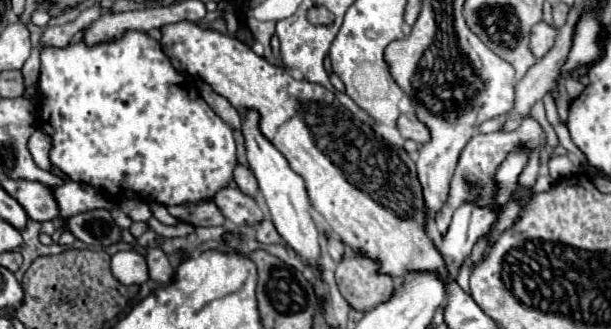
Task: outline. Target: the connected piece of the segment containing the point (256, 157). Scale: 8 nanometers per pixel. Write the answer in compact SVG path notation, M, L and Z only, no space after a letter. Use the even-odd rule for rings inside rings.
M248 109L244 113L242 119L242 135L244 135L244 147L246 147L246 157L248 157L248 165L252 169L252 173L258 179L260 191L264 195L264 201L270 209L272 221L278 229L278 233L282 235L282 239L286 241L288 247L292 247L302 261L306 261L310 265L312 271L316 271L318 265L318 257L320 257L320 233L310 217L310 201L306 195L306 187L304 181L298 173L294 173L286 161L286 157L262 135L260 127L260 115L254 109Z

